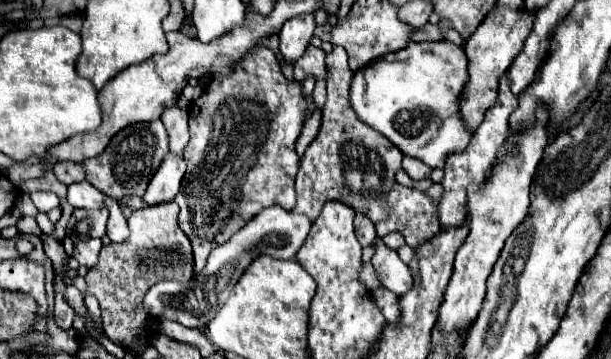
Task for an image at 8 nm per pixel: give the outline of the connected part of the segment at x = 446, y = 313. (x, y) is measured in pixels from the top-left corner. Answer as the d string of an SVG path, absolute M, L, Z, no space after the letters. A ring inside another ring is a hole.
M536 111L536 125L522 131L518 139L518 147L514 155L504 155L504 161L492 167L490 175L482 185L468 187L468 225L470 233L464 245L456 253L454 273L444 293L444 303L440 307L440 315L436 327L442 335L450 335L452 331L466 331L476 315L482 309L482 301L486 295L486 279L492 273L492 267L510 237L510 233L524 221L530 209L530 185L536 173L536 167L542 159L542 151L548 145L546 135L546 111Z

